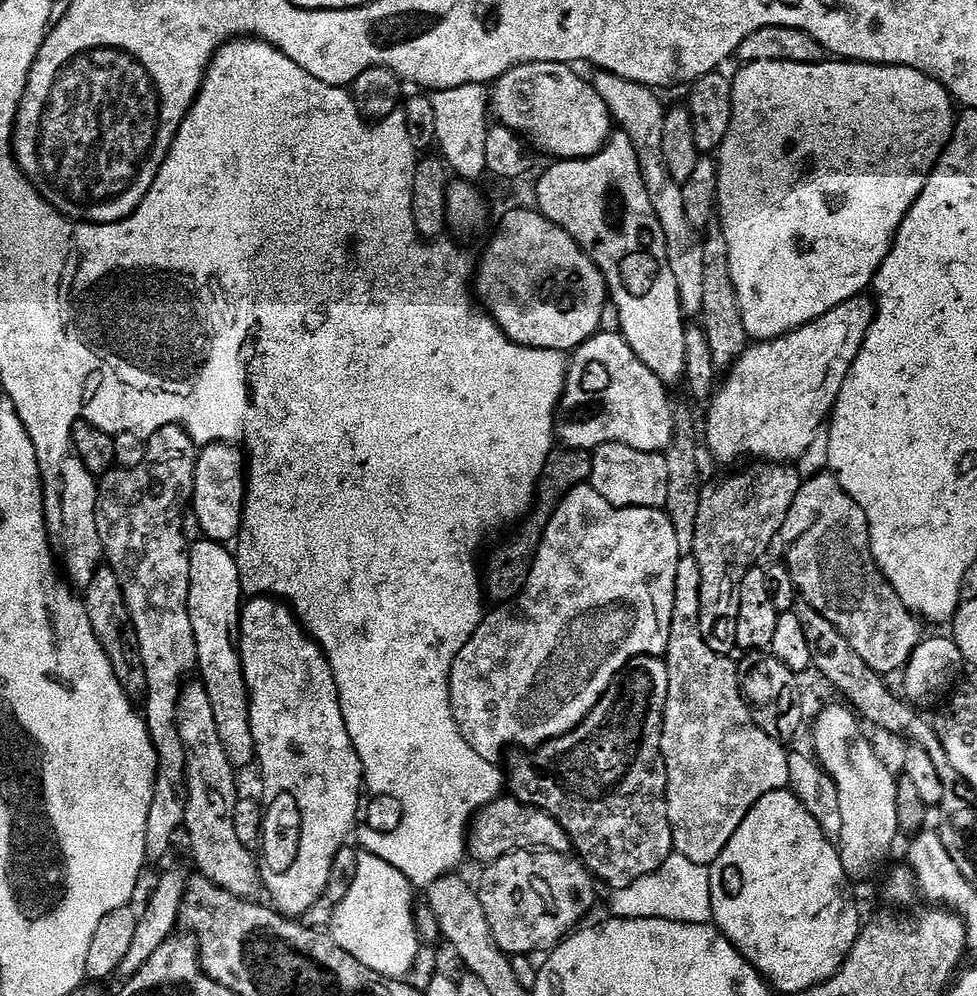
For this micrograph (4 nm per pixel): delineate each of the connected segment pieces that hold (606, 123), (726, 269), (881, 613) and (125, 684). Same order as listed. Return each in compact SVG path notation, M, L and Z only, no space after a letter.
M550 62L519 64L511 68L505 76L495 81L490 92L490 108L495 119L516 132L531 147L533 144L541 148L546 155L556 160L585 160L587 156L600 152L614 131L614 121L606 102L602 100L602 94L598 94L596 87L587 79L583 80L576 71L575 67L567 64Z
M716 220L709 223L703 241L706 283L702 298L702 327L706 334L706 342L710 342L710 354L714 354L714 366L717 370L728 370L750 347L750 337L742 322L742 310L738 306L734 278L730 274L729 247L726 243L723 225Z
M821 474L811 479L805 479L800 486L798 498L794 498L794 506L784 523L782 540L788 543L788 560L786 567L796 583L797 593L802 597L807 607L818 610L826 622L830 622L854 646L858 658L870 666L870 670L881 674L899 673L908 663L912 651L920 645L922 633L921 621L915 614L909 612L907 606L898 598L894 586L882 574L872 556L872 543L866 510L842 490L835 475Z
M107 566L97 568L90 586L83 589L82 599L86 606L86 614L90 614L90 626L94 626L94 634L102 650L106 650L106 658L110 658L110 666L114 666L114 674L122 690L133 698L143 697L148 690L146 666L142 662L136 627L114 570Z

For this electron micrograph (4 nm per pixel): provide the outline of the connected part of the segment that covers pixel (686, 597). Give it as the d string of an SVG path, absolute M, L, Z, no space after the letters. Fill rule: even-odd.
M695 555L681 556L678 578L674 578L674 618L670 626L670 642L666 659L670 674L670 690L664 711L662 758L668 775L668 817L672 827L672 847L695 864L710 866L726 850L730 838L742 826L746 814L766 794L782 792L789 787L789 749L754 722L752 709L744 698L742 672L735 659L714 654L700 629L702 606L702 570Z

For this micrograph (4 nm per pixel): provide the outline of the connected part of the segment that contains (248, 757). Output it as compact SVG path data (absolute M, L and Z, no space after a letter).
M200 538L197 544L195 541L189 547L190 594L188 595L188 609L190 610L190 626L194 626L194 638L196 639L198 676L206 694L210 694L210 707L214 709L214 722L218 722L218 738L222 742L222 750L233 768L243 770L248 763L256 760L256 743L254 742L254 730L250 726L248 687L240 657L240 609L242 607L240 575L235 555L229 549L227 552L224 548L227 547L223 543L207 538Z

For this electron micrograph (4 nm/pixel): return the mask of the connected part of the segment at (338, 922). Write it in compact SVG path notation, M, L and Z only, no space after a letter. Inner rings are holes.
M361 851L356 858L356 877L348 892L339 897L340 905L332 916L332 939L342 946L342 950L358 958L362 966L370 966L370 970L383 976L407 977L422 947L412 895L412 884L401 872L394 870L390 862L382 862L382 858Z

